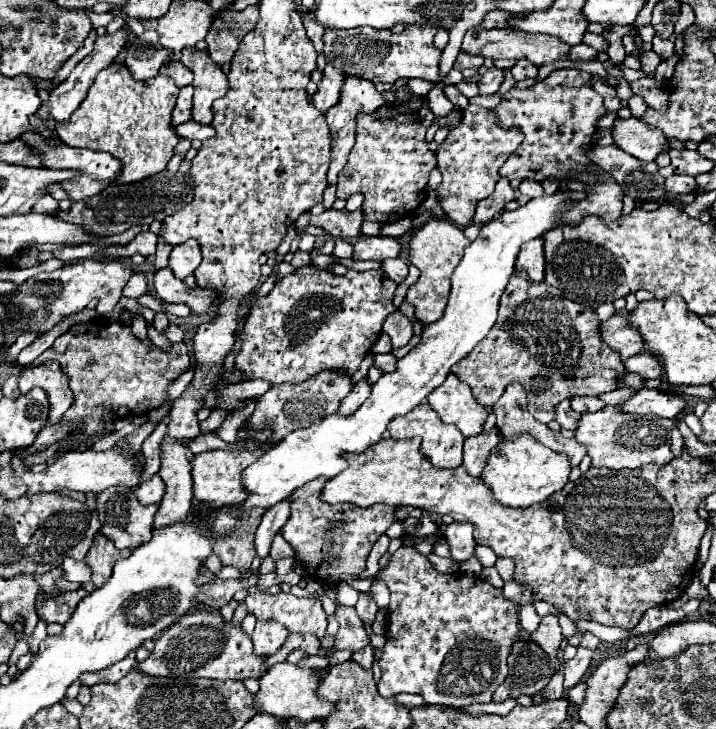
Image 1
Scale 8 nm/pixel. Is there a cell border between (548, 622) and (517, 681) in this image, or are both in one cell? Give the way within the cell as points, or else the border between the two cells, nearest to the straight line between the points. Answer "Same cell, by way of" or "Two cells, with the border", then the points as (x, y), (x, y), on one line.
Two cells, with the border (530, 636), (548, 657), (549, 665), (554, 674)

